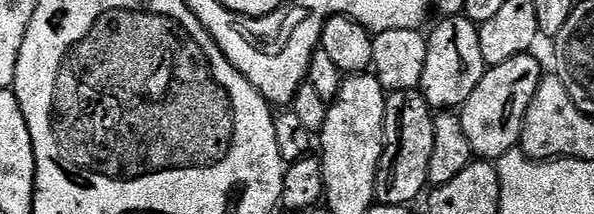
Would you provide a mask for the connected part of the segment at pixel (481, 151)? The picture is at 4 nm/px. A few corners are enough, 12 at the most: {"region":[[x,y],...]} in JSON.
{"region":[[532,52],[487,67],[459,107],[477,159],[519,147],[542,77]]}

